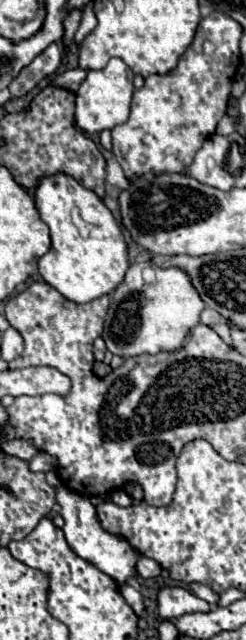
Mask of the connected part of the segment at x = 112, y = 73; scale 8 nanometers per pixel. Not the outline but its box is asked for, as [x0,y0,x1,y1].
[76,57,134,135]

